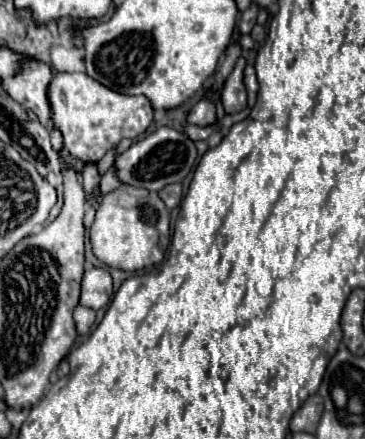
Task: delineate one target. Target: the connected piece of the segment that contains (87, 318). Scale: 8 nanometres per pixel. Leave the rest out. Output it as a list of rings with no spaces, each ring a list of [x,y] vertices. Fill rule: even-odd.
[[[78,305],[78,307],[74,309],[74,321],[76,321],[78,335],[86,335],[86,333],[92,331],[92,325],[94,325],[94,321],[96,321],[96,311]]]

